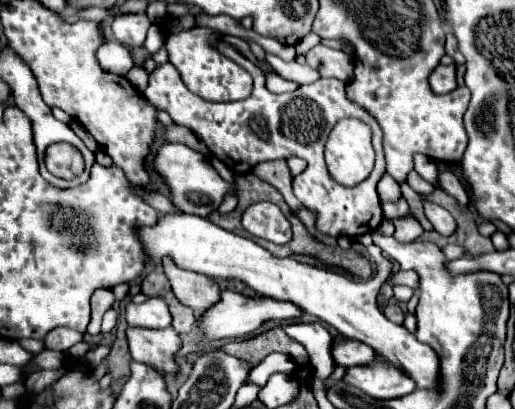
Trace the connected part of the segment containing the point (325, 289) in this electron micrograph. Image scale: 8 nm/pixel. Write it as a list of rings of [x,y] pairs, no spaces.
[[[164,215],[158,219],[154,227],[144,227],[140,235],[146,245],[146,253],[150,253],[152,263],[156,263],[156,267],[162,267],[162,257],[170,255],[178,267],[184,267],[188,271],[196,271],[212,279],[238,279],[240,283],[252,287],[258,295],[292,301],[300,309],[304,309],[304,313],[310,313],[338,329],[344,337],[370,345],[376,353],[380,353],[382,357],[390,359],[396,367],[406,371],[406,375],[412,377],[418,387],[432,389],[436,385],[440,361],[432,347],[420,343],[412,333],[406,331],[404,325],[388,321],[376,307],[374,295],[378,295],[380,287],[389,278],[392,270],[392,264],[383,257],[382,250],[377,245],[371,244],[367,247],[367,252],[377,268],[376,277],[362,281],[350,279],[340,273],[332,273],[330,269],[326,271],[300,263],[294,257],[274,257],[258,243],[234,235],[214,225],[210,219],[198,215]]]

